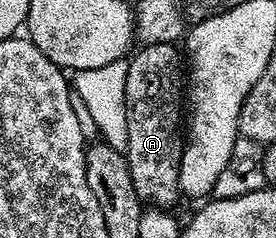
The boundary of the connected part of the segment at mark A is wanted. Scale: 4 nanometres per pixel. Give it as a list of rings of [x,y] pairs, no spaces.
[[[151,43],[140,48],[134,59],[128,60],[127,81],[125,82],[125,116],[127,117],[127,145],[124,149],[125,160],[131,169],[131,181],[135,185],[135,193],[141,199],[142,204],[160,207],[162,209],[172,208],[172,203],[179,199],[181,186],[179,185],[179,165],[181,164],[181,148],[183,146],[183,55],[180,50],[171,43]]]

